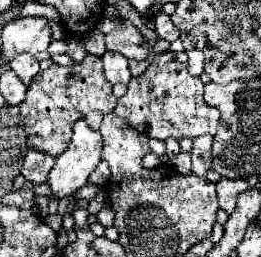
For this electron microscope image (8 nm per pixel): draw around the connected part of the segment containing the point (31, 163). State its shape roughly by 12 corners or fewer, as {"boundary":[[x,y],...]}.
{"boundary":[[29,150],[21,174],[33,184],[49,176],[53,156]]}

